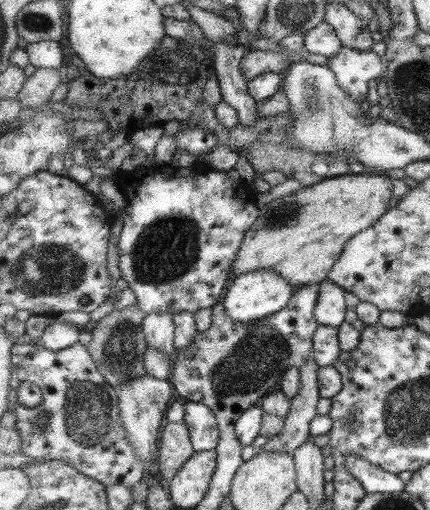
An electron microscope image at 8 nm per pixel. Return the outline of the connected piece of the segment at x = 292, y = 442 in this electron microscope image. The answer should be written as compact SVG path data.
M313 357L304 362L302 366L302 388L300 394L291 401L291 411L285 419L282 433L274 436L256 454L264 451L283 451L294 453L302 444L310 439L310 423L318 415L318 403L320 403L320 384L318 383L318 371L320 365Z

